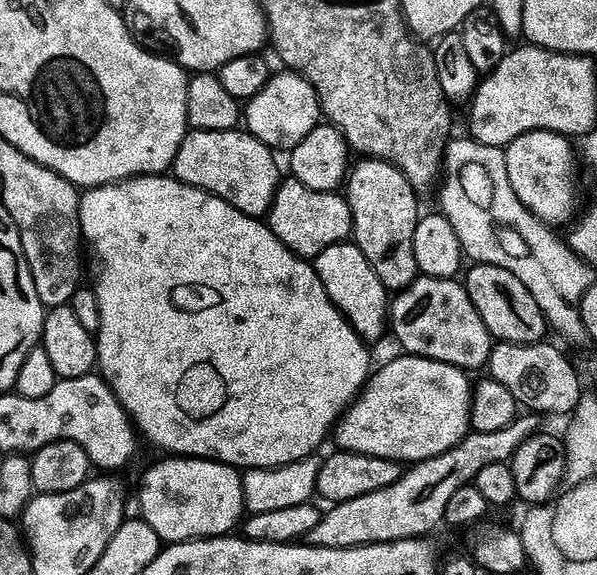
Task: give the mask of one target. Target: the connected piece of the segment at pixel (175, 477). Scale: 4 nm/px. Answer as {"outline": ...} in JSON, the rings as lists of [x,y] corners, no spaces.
{"outline":[[[170,456],[167,462],[158,462],[142,478],[142,491],[138,502],[142,505],[141,521],[146,522],[162,537],[163,543],[196,542],[229,535],[238,526],[246,510],[246,497],[242,487],[243,475],[235,467],[226,466],[208,458]]]}

